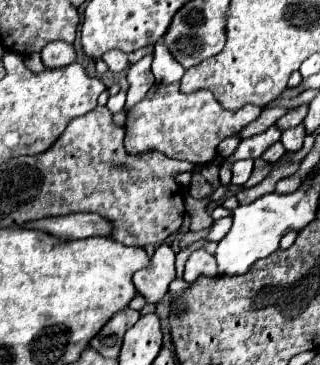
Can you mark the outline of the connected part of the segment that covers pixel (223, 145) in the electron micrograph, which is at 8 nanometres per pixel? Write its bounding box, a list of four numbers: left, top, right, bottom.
[217,136,239,156]

